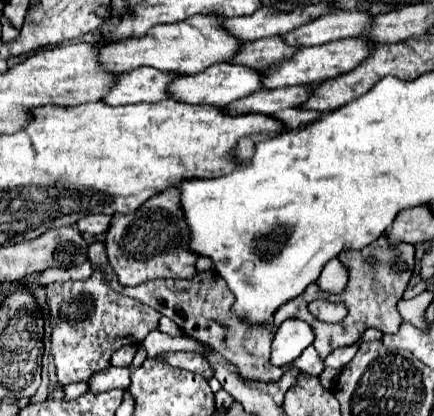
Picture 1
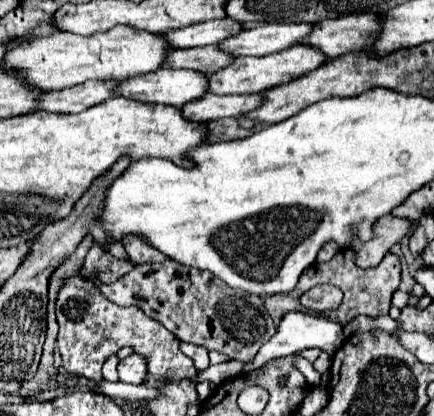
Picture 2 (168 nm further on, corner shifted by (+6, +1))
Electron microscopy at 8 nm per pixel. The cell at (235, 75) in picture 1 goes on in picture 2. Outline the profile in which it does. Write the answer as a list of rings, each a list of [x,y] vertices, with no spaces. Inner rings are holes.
[[[160,68],[134,80],[122,80],[118,94],[150,104],[184,106],[192,100],[202,98],[208,92],[208,76],[194,70],[182,68]]]

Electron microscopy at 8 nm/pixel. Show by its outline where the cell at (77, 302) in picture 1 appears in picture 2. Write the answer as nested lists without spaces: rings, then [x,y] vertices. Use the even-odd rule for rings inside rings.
[[[66,278],[60,286],[56,300],[58,318],[58,350],[62,366],[74,376],[86,376],[90,380],[102,380],[104,360],[124,346],[132,346],[136,354],[146,358],[148,372],[154,376],[176,376],[194,378],[198,374],[192,358],[184,356],[178,348],[178,338],[162,328],[160,322],[148,318],[138,306],[118,306],[98,292],[98,288],[84,278]]]

